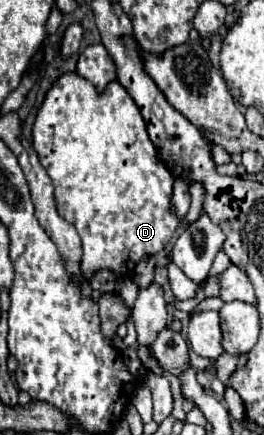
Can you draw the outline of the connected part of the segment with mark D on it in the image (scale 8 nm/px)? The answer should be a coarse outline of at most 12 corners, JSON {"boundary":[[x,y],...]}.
{"boundary":[[61,75],[33,148],[81,271],[131,279],[181,223],[119,81]]}

